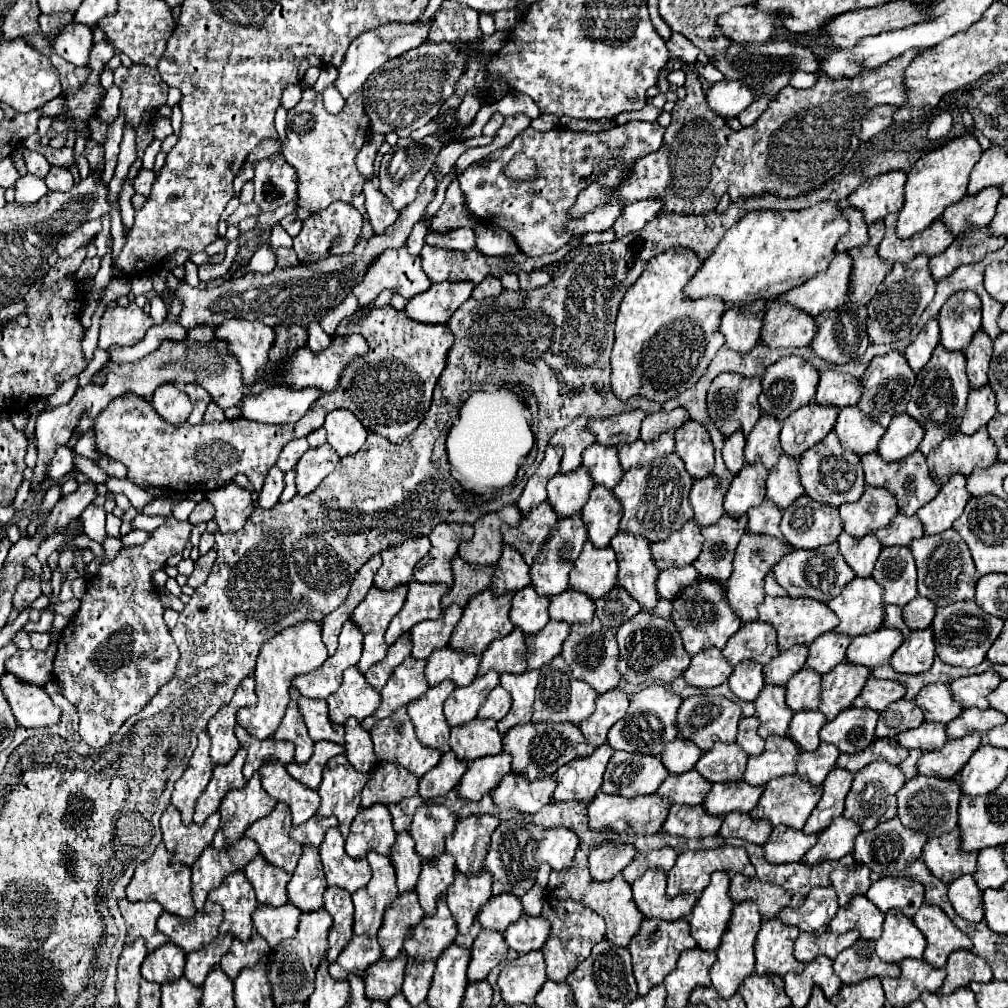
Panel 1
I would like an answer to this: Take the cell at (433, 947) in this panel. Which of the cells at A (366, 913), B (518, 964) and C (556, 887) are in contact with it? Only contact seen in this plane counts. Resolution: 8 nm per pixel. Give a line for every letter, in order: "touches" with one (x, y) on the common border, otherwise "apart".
A: apart
B: apart
C: apart

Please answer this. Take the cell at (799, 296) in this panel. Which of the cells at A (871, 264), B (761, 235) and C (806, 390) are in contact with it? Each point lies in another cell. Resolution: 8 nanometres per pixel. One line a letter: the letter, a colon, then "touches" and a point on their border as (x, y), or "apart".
A: touches (851, 275)
B: touches (808, 280)
C: apart

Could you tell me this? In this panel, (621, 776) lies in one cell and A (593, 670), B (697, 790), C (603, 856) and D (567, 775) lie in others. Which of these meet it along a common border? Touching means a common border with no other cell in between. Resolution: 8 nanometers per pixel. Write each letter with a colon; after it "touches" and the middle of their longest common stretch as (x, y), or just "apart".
A: apart
B: touches (662, 782)
C: apart
D: touches (605, 769)

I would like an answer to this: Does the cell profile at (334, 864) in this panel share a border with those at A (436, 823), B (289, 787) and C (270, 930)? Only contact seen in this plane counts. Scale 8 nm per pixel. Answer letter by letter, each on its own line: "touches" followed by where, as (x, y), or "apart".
A: apart
B: apart
C: apart

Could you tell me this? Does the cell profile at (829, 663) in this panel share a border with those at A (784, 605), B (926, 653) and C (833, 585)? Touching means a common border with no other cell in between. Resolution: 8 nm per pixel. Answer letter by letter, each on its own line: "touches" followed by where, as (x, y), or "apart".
A: touches (820, 635)
B: apart
C: apart

